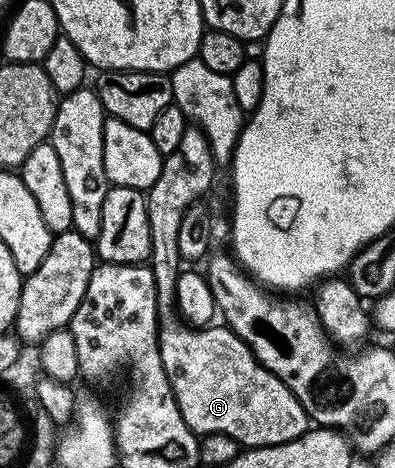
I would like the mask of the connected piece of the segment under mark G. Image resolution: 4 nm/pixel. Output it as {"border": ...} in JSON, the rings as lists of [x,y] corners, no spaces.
{"border":[[[190,125],[186,133],[182,133],[182,141],[178,141],[178,149],[164,156],[162,173],[158,173],[158,181],[148,188],[148,216],[150,217],[150,266],[154,273],[156,286],[156,314],[158,316],[158,334],[160,337],[160,356],[166,369],[166,377],[172,386],[174,397],[178,401],[178,409],[182,413],[182,421],[197,436],[225,435],[239,443],[241,448],[269,447],[282,445],[286,441],[294,441],[299,435],[309,430],[310,420],[298,397],[290,393],[290,389],[274,373],[270,373],[252,355],[252,350],[237,337],[227,326],[189,325],[182,321],[176,309],[176,286],[182,270],[182,260],[178,253],[178,225],[182,222],[182,213],[190,209],[194,202],[203,200],[204,194],[212,187],[212,174],[218,171],[217,164],[212,162],[212,150],[208,138],[195,125]]]}

